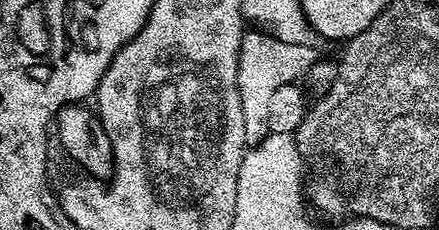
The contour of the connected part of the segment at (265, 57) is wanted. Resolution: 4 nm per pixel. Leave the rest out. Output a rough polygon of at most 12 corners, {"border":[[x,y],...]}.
{"border":[[241,34],[246,146],[269,136],[269,101],[317,61],[312,45]]}

